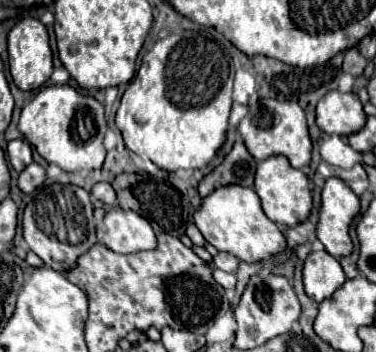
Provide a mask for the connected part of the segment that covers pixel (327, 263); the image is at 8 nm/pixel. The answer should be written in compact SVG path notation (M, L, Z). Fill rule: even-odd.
M312 251L304 263L304 289L316 303L328 299L342 283L346 275L336 257L328 251Z

